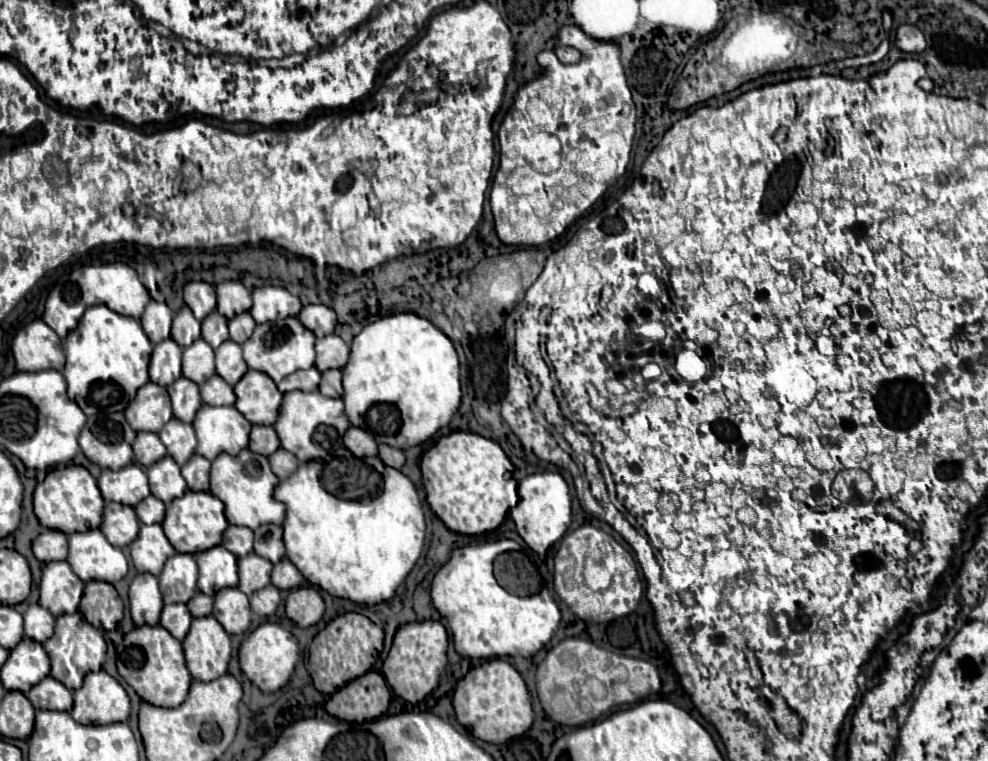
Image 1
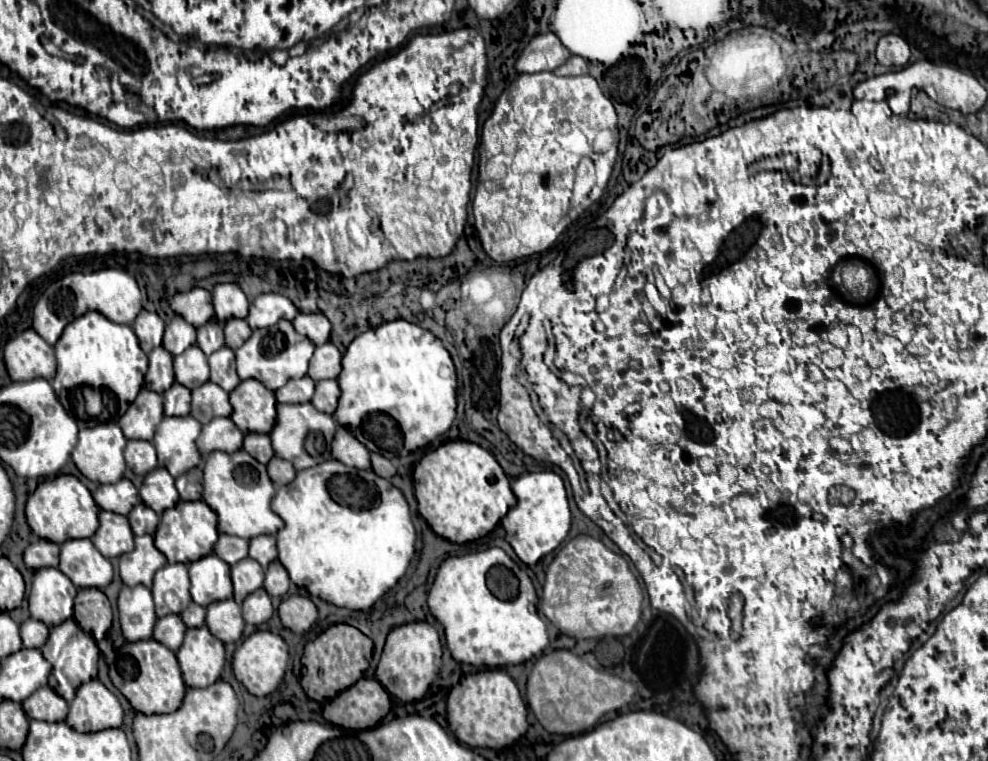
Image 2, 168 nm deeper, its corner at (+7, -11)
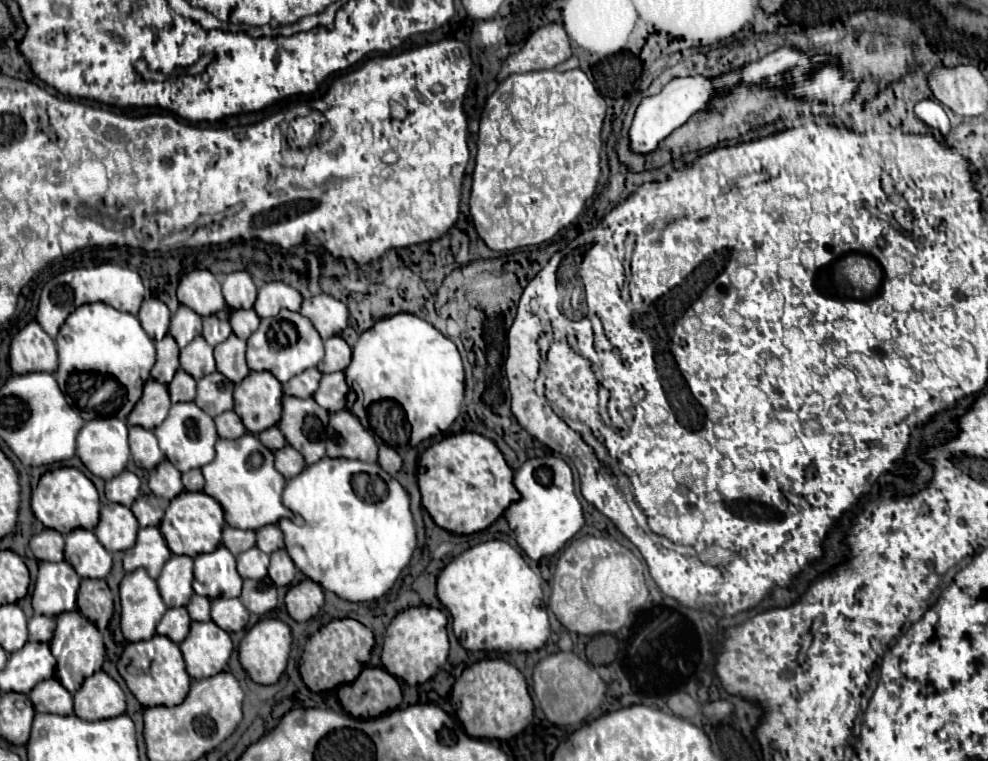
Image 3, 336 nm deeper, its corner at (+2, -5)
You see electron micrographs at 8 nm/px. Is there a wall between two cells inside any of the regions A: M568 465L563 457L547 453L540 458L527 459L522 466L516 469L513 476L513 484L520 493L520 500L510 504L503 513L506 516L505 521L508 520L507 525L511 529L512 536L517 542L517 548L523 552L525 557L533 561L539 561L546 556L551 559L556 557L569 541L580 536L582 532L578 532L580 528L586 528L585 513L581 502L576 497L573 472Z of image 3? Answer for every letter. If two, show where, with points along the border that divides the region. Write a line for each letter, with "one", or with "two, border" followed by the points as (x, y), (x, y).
A: one

